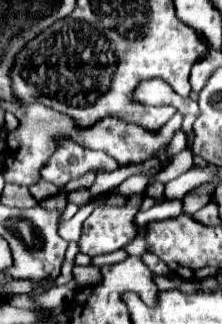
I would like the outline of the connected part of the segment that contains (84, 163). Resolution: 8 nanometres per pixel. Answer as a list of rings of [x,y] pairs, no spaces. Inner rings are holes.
[[[65,139],[59,143],[55,155],[41,169],[41,177],[49,183],[59,183],[59,187],[63,187],[63,183],[77,179],[87,171],[103,173],[103,171],[113,171],[117,167],[119,165],[117,161],[113,161],[113,157],[101,151],[83,149],[79,145],[73,145],[73,141]]]

